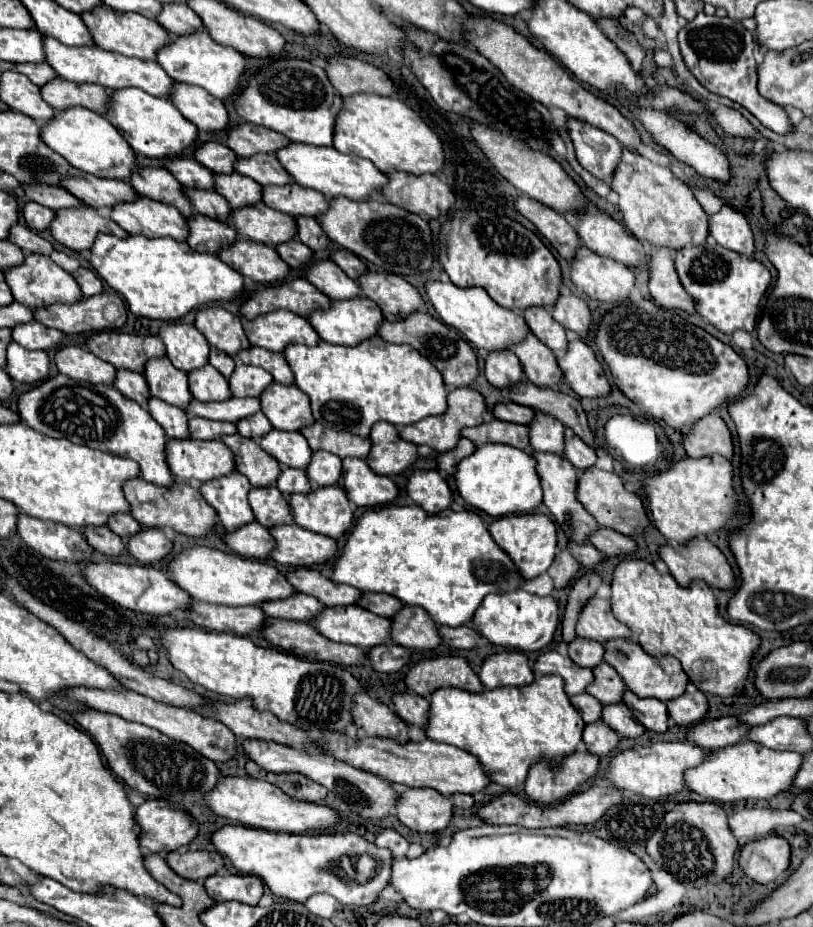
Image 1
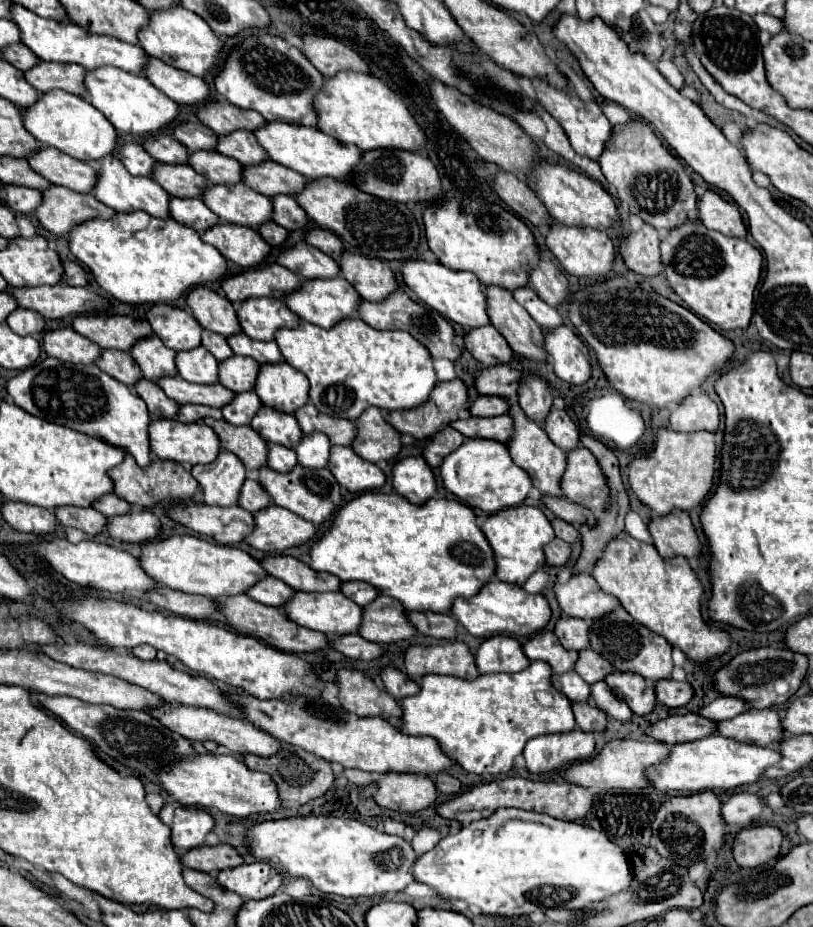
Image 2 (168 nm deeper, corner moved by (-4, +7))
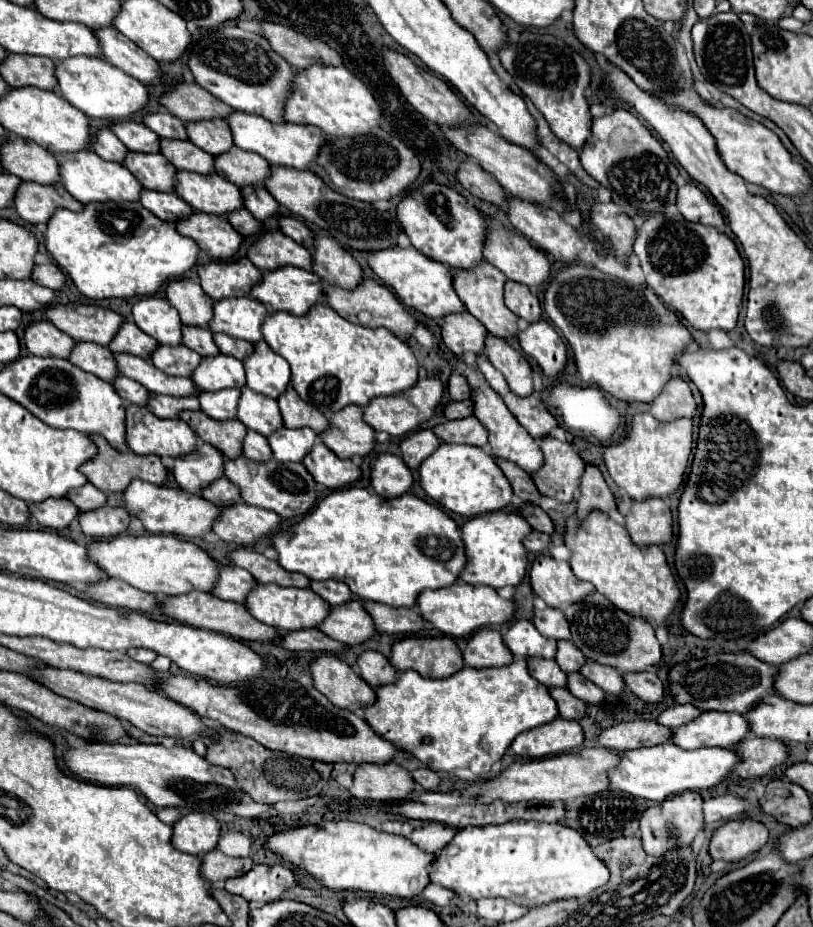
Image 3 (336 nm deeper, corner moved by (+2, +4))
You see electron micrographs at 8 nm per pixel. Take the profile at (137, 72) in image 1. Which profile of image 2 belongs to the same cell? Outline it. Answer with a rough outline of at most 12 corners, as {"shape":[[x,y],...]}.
{"shape":[[14,5],[22,43],[42,61],[144,75],[150,55],[76,23]]}

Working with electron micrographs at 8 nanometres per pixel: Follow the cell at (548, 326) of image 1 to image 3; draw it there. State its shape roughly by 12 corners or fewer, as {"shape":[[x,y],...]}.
{"shape":[[506,280],[504,302],[524,322],[540,320],[528,286]]}

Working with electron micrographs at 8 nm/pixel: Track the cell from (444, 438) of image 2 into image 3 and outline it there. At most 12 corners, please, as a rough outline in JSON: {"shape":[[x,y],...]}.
{"shape":[[432,430],[412,432],[400,442],[402,460],[418,470],[438,448]]}

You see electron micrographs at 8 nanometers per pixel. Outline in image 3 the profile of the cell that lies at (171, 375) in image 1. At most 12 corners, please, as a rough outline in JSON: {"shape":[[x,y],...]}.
{"shape":[[124,320],[108,348],[148,358],[158,344]]}

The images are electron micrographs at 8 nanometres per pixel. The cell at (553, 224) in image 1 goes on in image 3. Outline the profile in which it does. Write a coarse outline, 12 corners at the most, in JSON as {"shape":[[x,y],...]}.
{"shape":[[474,160],[456,170],[458,182],[480,200],[504,208],[504,188]]}

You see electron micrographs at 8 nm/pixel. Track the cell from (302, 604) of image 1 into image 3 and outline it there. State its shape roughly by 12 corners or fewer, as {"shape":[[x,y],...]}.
{"shape":[[238,566],[220,568],[210,594],[244,602],[256,580]]}

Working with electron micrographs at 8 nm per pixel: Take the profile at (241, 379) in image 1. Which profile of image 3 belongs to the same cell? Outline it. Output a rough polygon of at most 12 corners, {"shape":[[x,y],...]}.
{"shape":[[202,358],[190,374],[200,390],[242,388],[244,366],[238,358]]}

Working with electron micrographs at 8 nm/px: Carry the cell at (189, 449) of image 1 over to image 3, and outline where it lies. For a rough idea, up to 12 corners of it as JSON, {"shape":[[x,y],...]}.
{"shape":[[126,406],[126,446],[184,456],[196,434],[180,418]]}

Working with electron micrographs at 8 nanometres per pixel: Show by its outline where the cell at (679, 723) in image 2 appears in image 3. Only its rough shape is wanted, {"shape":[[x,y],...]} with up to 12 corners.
{"shape":[[636,720],[606,728],[598,744],[614,752],[670,740],[670,728]]}

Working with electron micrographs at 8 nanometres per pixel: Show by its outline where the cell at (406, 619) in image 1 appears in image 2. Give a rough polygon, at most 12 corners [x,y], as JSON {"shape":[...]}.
{"shape":[[380,595],[364,607],[360,635],[374,643],[412,639],[400,601]]}

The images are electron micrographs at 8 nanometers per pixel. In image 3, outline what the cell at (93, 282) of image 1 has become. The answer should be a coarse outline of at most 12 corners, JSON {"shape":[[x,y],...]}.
{"shape":[[56,264],[34,266],[36,284],[50,290],[64,286],[64,274]]}

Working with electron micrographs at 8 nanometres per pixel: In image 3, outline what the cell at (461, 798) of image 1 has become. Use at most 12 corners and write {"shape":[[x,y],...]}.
{"shape":[[416,768],[412,778],[424,790],[434,790],[440,778],[430,768]]}

